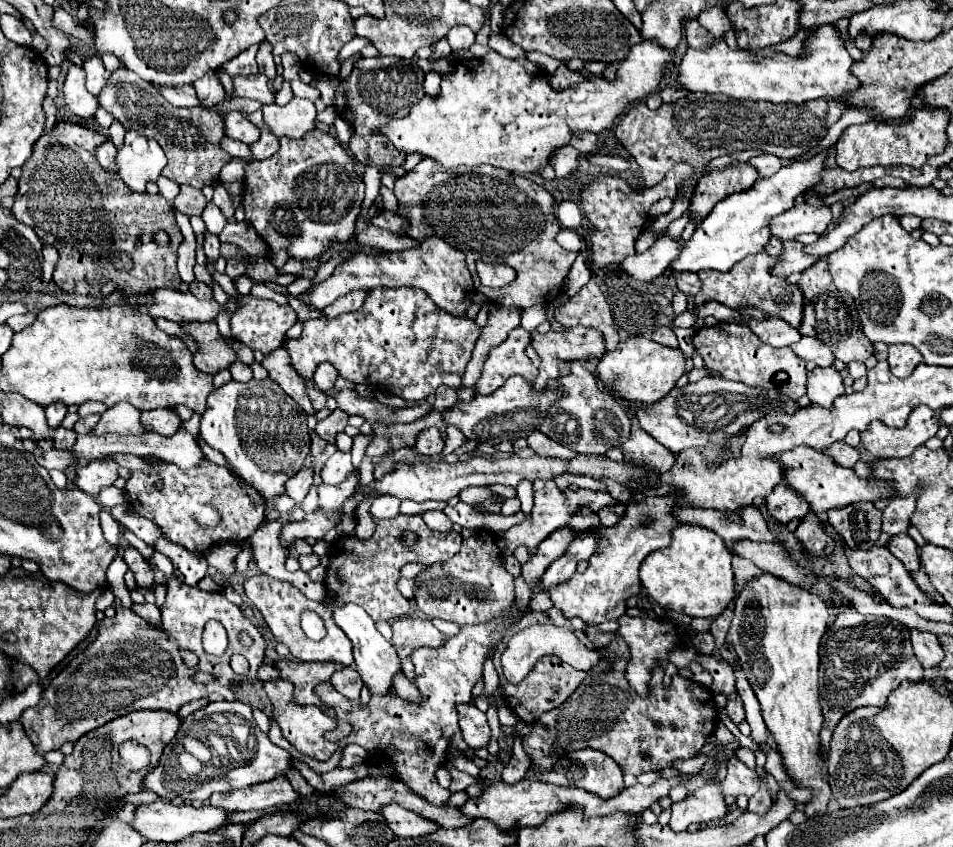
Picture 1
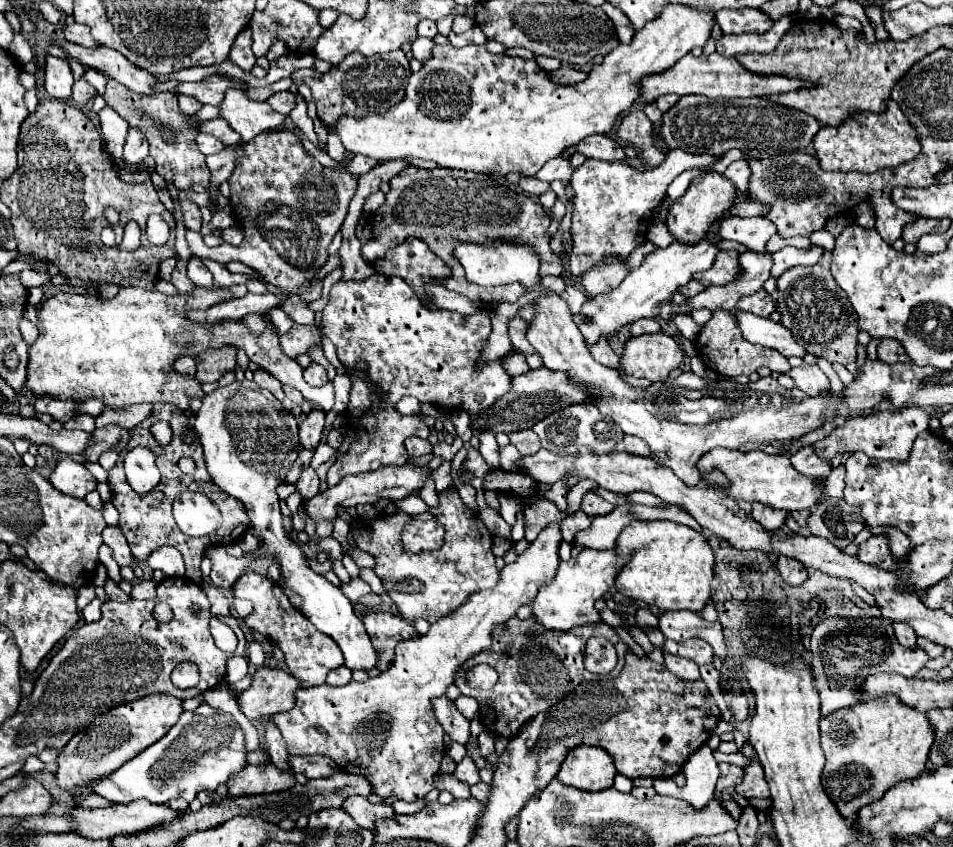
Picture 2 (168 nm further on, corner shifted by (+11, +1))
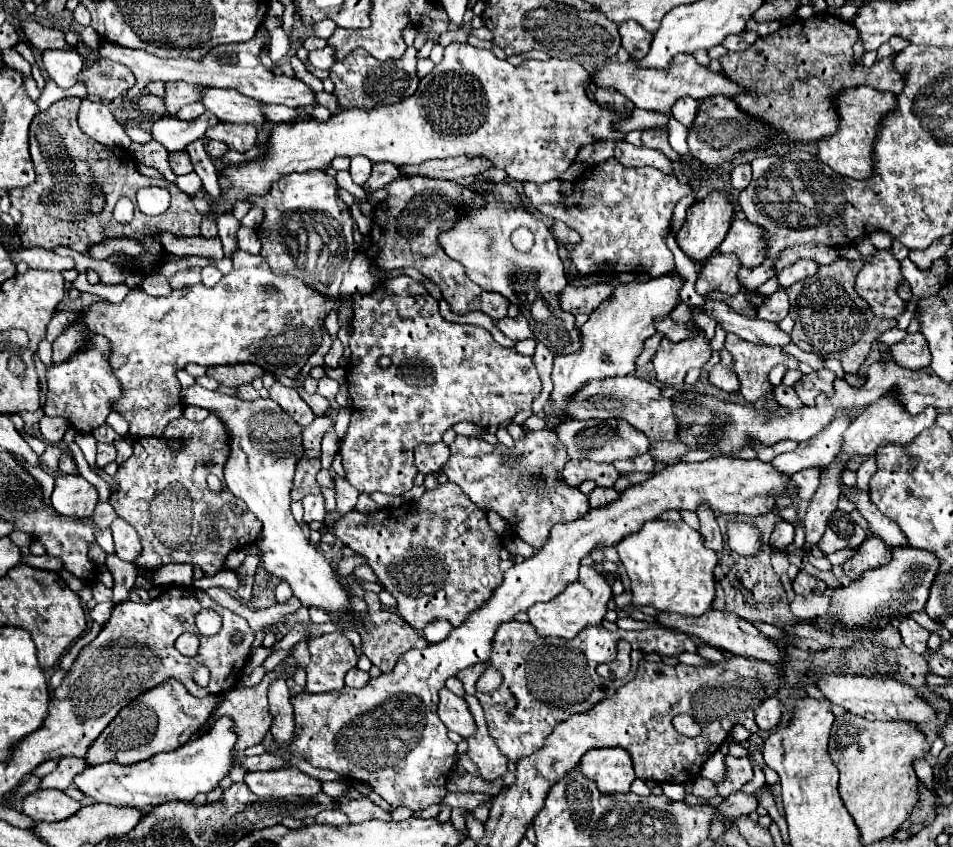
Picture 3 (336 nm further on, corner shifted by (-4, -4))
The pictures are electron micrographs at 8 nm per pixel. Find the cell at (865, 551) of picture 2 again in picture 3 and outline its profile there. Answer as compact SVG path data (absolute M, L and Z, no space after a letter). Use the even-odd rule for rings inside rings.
M870 537L866 539L860 547L858 547L858 553L846 561L842 567L844 567L844 575L850 577L852 581L854 579L860 579L860 575L864 571L870 571L870 569L876 569L876 567L882 567L886 565L888 561L892 559L892 551L886 547L886 543L878 537Z

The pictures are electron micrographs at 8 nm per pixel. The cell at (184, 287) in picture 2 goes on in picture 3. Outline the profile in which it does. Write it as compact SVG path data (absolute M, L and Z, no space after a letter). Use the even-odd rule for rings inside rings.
M192 267L192 269L176 273L170 279L170 285L172 285L172 289L184 289L184 287L192 287L192 285L196 285L200 281L202 281L200 279L200 267Z

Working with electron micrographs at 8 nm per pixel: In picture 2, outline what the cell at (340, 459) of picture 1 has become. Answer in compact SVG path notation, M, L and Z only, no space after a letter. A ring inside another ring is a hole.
M311 466L305 468L305 470L301 472L301 478L297 480L295 488L297 488L297 492L301 494L303 500L313 498L313 496L319 492L319 476L315 474L315 468L311 468Z

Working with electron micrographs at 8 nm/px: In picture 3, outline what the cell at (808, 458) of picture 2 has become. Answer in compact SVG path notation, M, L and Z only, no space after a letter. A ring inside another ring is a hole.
M808 467L806 471L798 471L796 475L792 475L792 481L790 481L792 497L810 501L812 495L816 493L818 479L820 479L820 469L818 467Z

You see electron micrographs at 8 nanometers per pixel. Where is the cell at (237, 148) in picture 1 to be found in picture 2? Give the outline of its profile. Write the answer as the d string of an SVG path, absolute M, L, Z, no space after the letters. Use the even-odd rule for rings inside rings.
M203 132L197 134L197 146L199 146L199 150L201 150L205 156L215 154L215 152L221 152L221 150L225 148L215 136L209 136L209 134L203 134Z

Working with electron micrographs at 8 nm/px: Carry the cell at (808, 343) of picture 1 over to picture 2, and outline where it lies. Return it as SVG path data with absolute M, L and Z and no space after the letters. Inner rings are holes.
M735 310L731 314L733 314L733 320L737 322L743 338L749 340L751 344L773 348L773 350L781 352L785 358L805 356L805 348L795 342L795 338L789 334L789 330L785 326L773 322L771 318L749 314L743 310Z

